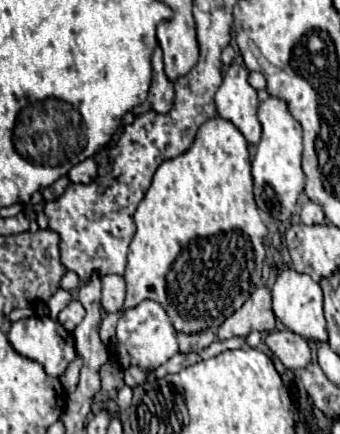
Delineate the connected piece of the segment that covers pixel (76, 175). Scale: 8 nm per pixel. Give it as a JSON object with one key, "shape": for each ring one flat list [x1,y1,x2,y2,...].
{"shape":[[89,157,83,163,77,163,67,175,71,183,91,183,91,177,97,175,97,163,93,157]]}

